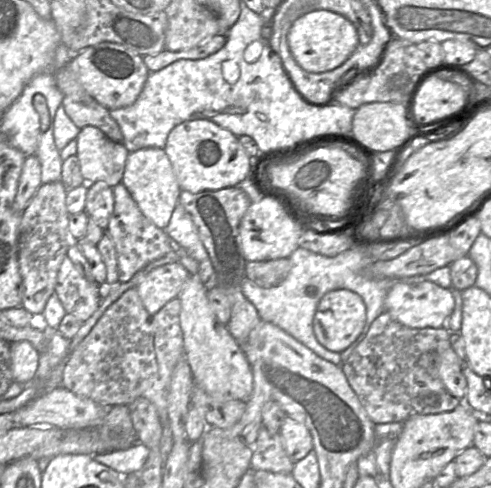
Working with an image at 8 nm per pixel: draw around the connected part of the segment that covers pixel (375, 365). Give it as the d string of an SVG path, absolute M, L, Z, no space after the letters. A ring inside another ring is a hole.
M383 312L371 324L365 338L356 346L342 367L344 375L369 418L375 424L389 422L403 423L415 415L432 415L453 411L463 400L452 396L438 378L433 378L419 365L422 354L448 348L450 334L445 328L410 328L392 318L388 312Z

